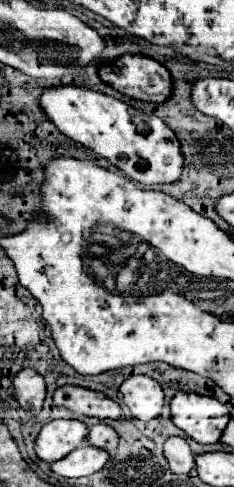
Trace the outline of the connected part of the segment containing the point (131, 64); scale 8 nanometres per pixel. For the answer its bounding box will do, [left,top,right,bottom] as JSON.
[100,55,174,103]

